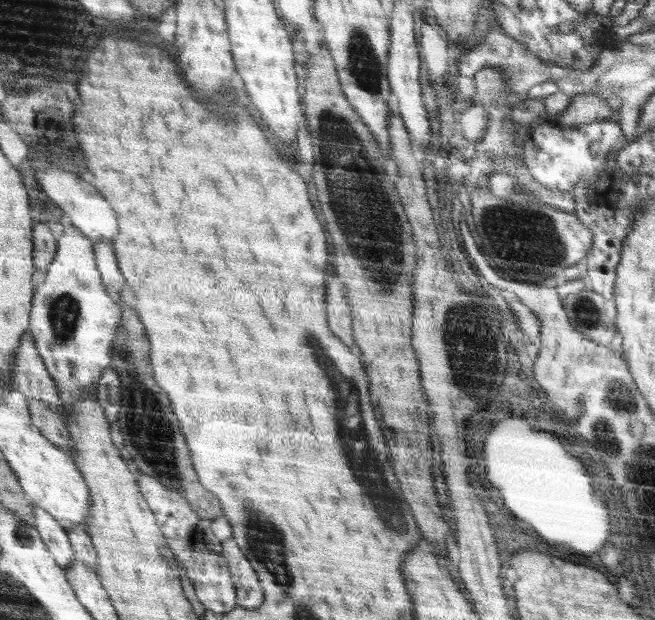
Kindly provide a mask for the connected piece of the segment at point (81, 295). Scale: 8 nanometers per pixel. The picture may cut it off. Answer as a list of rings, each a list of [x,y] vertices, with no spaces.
[[[72,223],[66,224],[59,229],[59,232],[59,252],[48,269],[44,283],[37,289],[31,314],[30,332],[40,355],[47,362],[50,375],[58,384],[62,399],[70,404],[82,402],[84,398],[98,394],[105,372],[115,360],[116,336],[119,334],[118,328],[122,326],[124,308],[112,298],[111,292],[106,290],[102,272],[98,270],[98,264],[96,264],[94,240]]]

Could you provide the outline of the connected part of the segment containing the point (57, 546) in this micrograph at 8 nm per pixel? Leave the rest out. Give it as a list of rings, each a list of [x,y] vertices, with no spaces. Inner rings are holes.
[[[34,506],[34,514],[34,525],[43,535],[47,545],[51,547],[52,554],[55,554],[60,566],[68,571],[68,568],[72,566],[72,562],[77,558],[68,529],[56,516],[52,516],[42,506]]]

